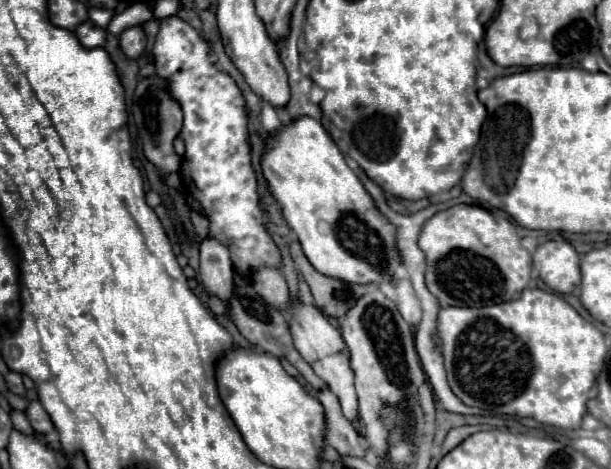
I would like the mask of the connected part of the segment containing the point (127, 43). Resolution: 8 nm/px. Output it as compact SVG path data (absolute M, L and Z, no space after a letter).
M131 27L121 35L121 49L129 59L139 59L145 53L145 33L141 27Z

